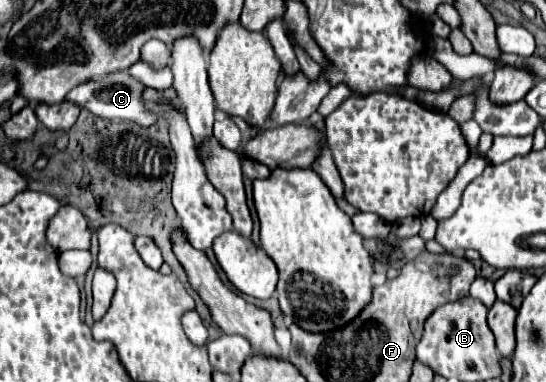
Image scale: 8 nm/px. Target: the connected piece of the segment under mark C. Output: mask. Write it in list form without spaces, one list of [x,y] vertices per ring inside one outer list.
[[[123,70],[123,72],[111,72],[99,80],[87,80],[83,84],[79,84],[75,90],[71,90],[67,94],[67,100],[89,108],[95,116],[99,116],[103,120],[133,122],[141,128],[149,128],[159,120],[159,116],[157,116],[157,112],[151,112],[147,108],[147,104],[143,100],[143,90],[145,90],[145,86],[139,80],[135,80],[133,76],[129,76],[127,70]]]

